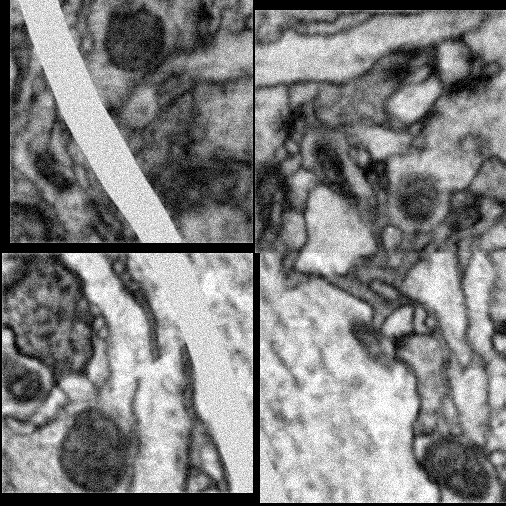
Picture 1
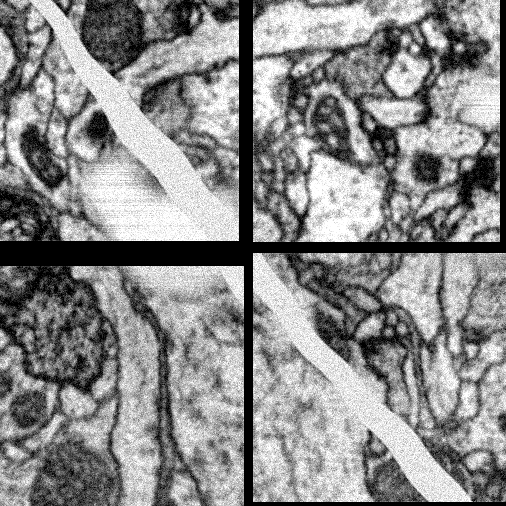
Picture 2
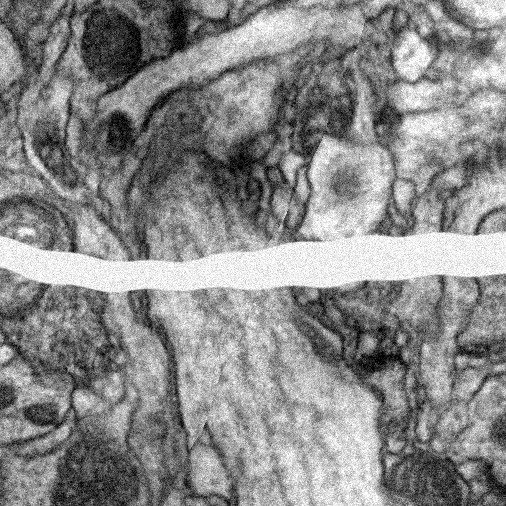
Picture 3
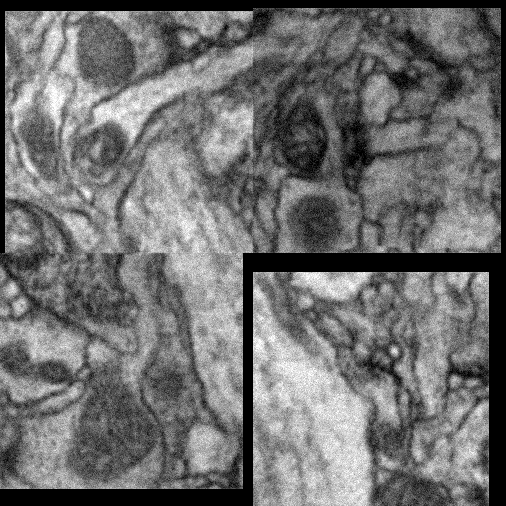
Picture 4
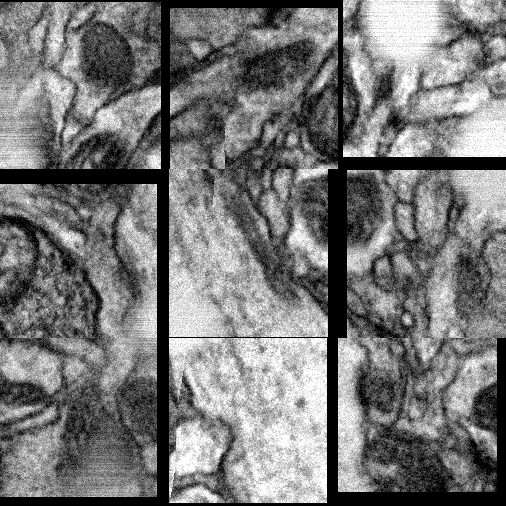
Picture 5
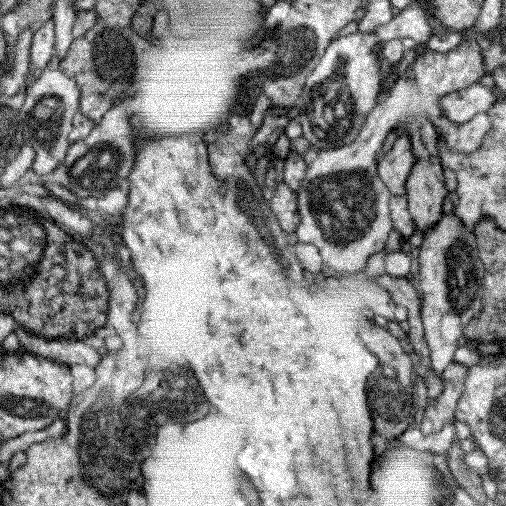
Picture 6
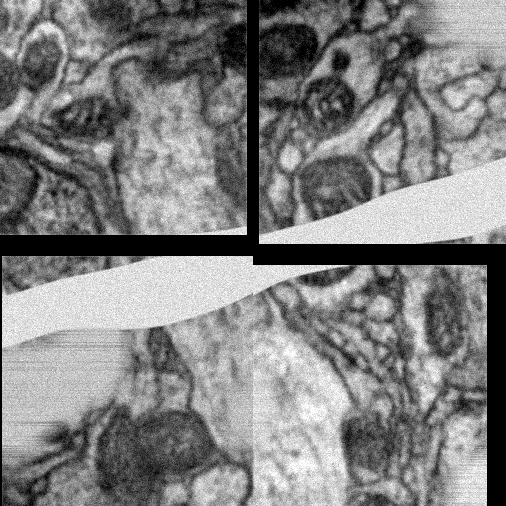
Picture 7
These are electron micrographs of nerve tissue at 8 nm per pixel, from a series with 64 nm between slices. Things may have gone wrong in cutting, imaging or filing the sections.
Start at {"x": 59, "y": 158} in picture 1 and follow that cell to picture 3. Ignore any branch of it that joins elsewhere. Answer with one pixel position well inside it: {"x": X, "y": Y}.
{"x": 75, "y": 124}

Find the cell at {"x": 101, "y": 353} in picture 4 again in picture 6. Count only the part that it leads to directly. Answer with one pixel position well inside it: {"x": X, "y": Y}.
{"x": 84, "y": 378}

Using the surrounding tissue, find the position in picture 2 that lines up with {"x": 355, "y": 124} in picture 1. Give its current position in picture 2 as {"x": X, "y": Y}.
{"x": 358, "y": 94}

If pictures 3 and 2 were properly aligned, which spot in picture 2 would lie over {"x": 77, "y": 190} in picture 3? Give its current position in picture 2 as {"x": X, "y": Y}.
{"x": 57, "y": 186}

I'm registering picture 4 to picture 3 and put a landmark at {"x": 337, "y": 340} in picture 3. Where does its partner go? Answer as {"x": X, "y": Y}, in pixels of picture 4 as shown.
{"x": 331, "y": 347}

